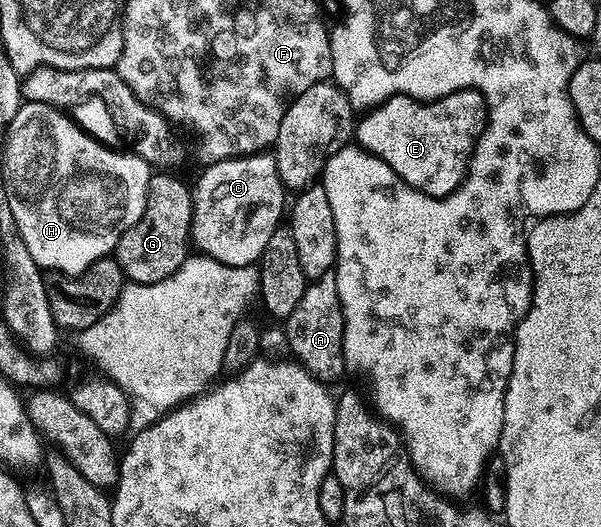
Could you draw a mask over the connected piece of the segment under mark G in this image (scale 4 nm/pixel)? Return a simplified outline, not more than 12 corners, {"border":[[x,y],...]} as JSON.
{"border":[[154,172],[144,212],[112,257],[156,284],[192,254],[194,196]]}

